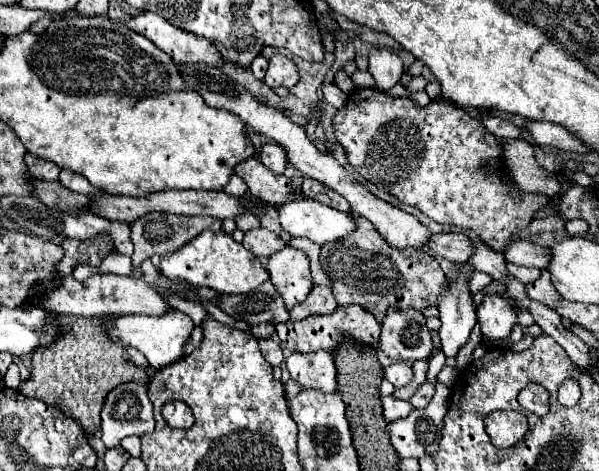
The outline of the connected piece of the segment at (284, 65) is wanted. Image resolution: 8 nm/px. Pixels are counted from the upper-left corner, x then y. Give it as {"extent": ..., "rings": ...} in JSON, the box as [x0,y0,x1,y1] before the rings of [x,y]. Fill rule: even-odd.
{"extent":[264,54,298,88],"rings":[[[274,54],[268,62],[270,64],[268,64],[268,70],[266,70],[264,82],[270,88],[276,88],[276,86],[292,88],[298,82],[298,68],[290,58],[286,58],[284,54]]]}

